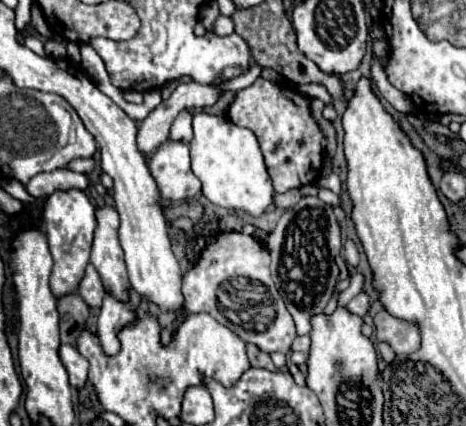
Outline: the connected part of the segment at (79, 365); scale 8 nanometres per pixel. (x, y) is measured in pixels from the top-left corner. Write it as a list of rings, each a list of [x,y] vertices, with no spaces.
[[[62,345],[60,347],[60,359],[64,361],[64,367],[70,375],[70,385],[76,389],[82,389],[88,381],[88,359],[78,353],[74,345]]]

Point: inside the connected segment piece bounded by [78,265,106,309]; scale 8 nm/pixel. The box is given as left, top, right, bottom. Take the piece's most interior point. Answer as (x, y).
(91, 291)

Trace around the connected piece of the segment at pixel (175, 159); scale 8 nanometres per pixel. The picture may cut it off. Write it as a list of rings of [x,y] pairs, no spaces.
[[[164,141],[150,157],[148,169],[162,199],[192,199],[200,191],[200,181],[190,169],[190,147],[182,141]]]

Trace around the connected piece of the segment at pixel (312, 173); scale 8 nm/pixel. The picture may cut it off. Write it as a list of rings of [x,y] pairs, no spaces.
[[[258,77],[250,87],[236,93],[228,109],[228,119],[256,135],[276,193],[286,193],[290,189],[308,185],[318,177],[324,165],[324,133],[312,115],[310,97],[304,97],[296,89]]]

